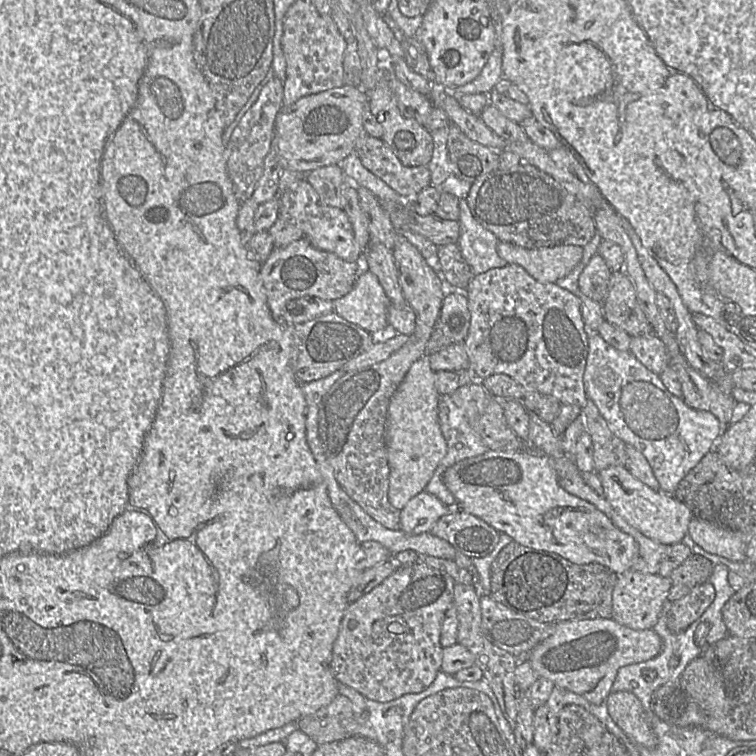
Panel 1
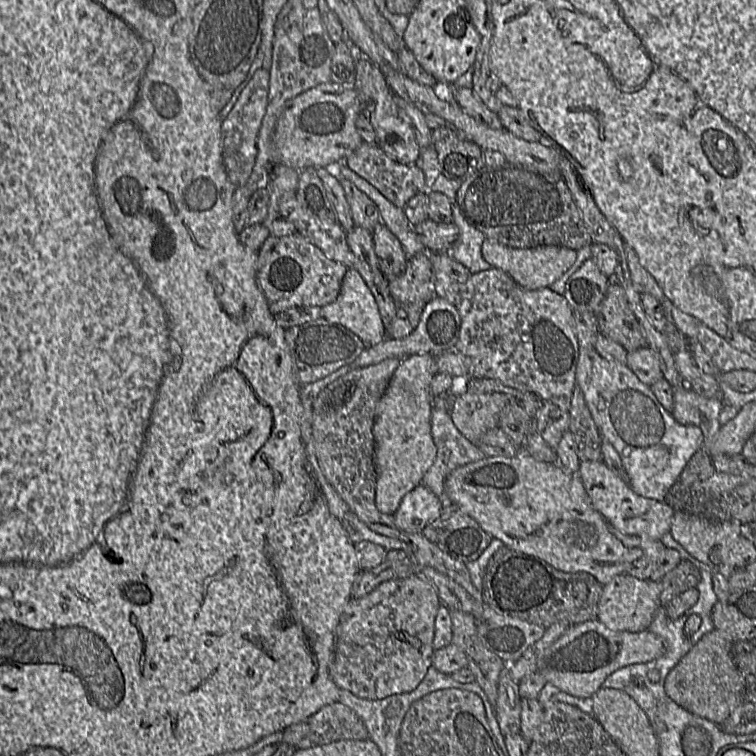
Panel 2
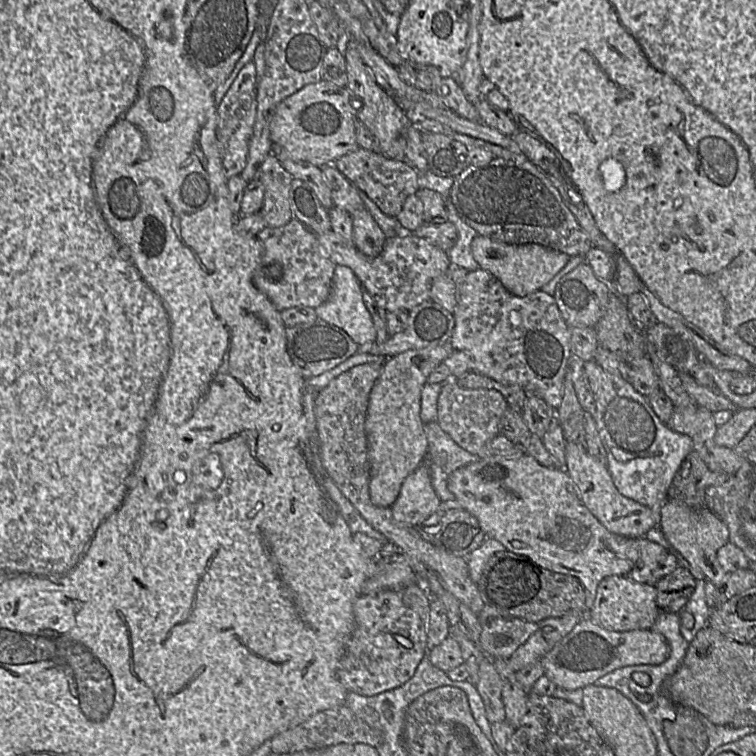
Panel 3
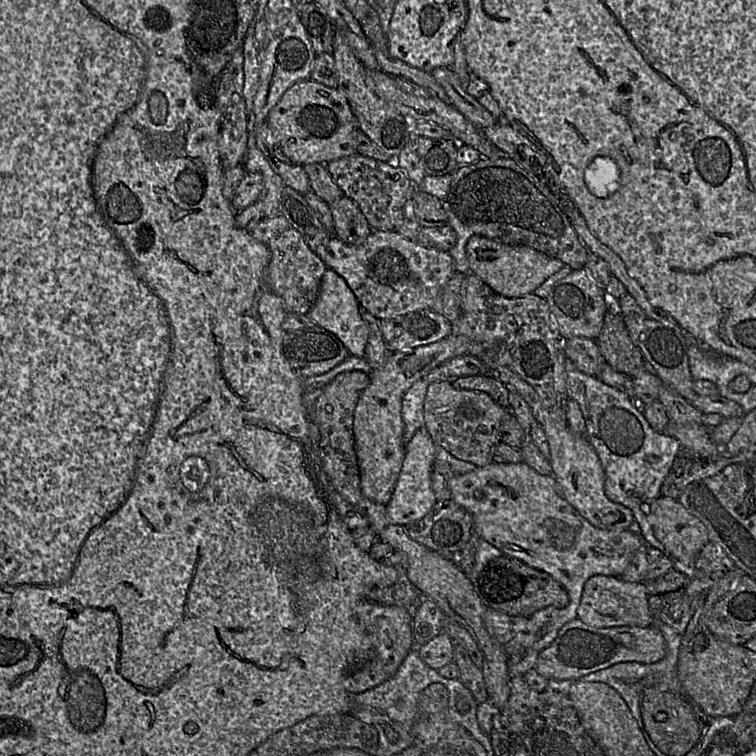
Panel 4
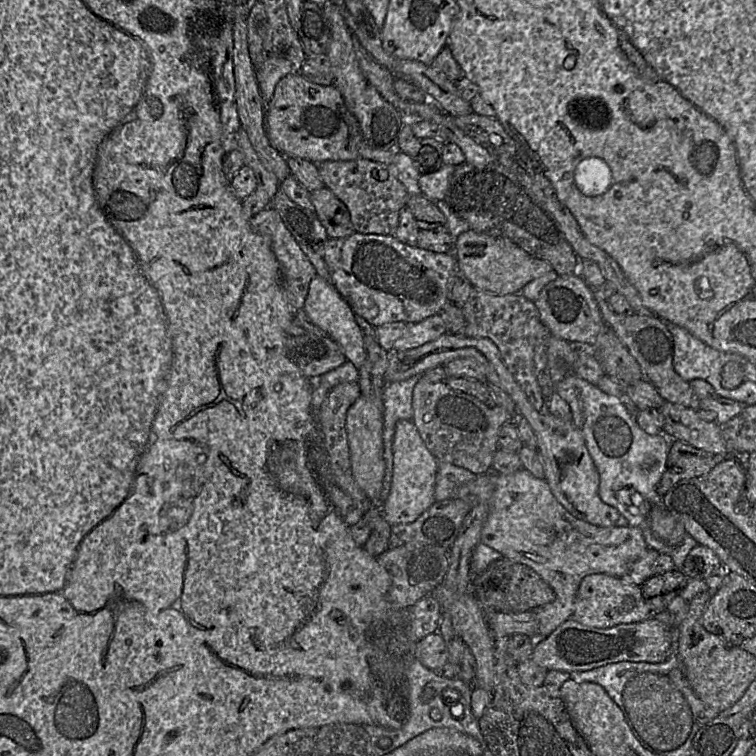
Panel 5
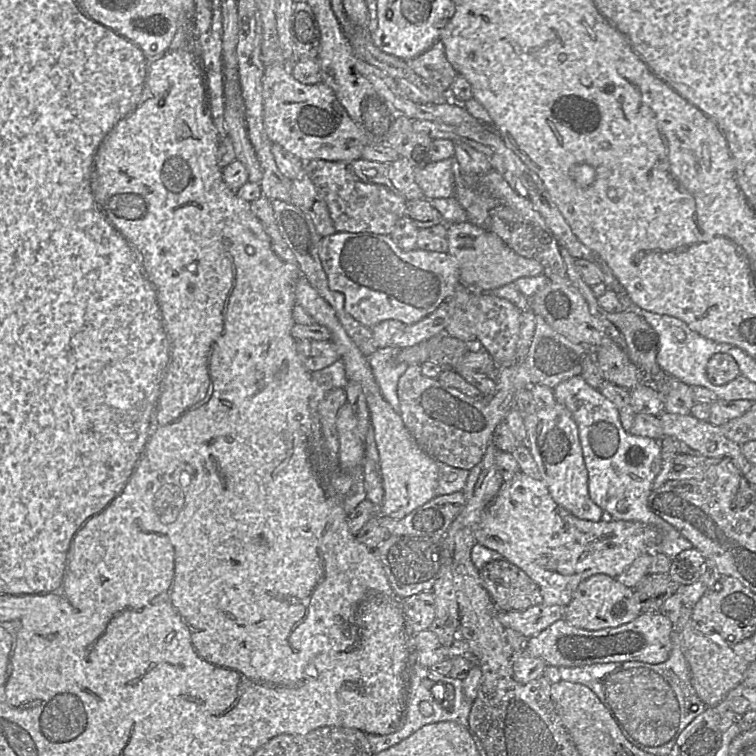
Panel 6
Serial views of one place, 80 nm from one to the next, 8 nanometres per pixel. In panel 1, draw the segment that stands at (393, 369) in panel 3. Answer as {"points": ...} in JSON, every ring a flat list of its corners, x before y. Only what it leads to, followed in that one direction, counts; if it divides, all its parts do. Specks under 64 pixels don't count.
{"points":[[425,354,412,364,391,397,388,406,385,428,385,443,390,469,388,500,398,510,402,510,413,497,426,490,436,468,447,453,447,443,443,437,438,417,439,398,440,394,435,386,435,372,430,367,428,354]]}

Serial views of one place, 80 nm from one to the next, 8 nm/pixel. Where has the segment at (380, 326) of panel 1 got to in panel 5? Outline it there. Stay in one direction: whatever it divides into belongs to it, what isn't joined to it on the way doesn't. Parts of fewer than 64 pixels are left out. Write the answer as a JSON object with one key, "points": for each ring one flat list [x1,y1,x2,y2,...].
{"points":[[315,276,309,286,309,291,303,310,309,318,309,322,327,333,335,340,344,353,347,361,354,364,359,370,367,356,364,334,355,321,355,314,349,303,339,294,332,283]]}

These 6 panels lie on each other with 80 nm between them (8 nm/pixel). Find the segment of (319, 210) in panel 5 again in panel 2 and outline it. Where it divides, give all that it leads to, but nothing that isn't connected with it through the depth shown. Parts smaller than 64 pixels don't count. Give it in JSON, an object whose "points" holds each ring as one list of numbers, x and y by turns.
{"points":[[383,224,371,231,376,256,381,270,391,281,405,273,409,256,397,237]]}

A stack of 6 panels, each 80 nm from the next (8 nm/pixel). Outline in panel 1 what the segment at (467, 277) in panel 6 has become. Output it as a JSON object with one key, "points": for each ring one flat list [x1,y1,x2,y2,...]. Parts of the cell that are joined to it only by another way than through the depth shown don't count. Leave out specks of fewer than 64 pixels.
{"points":[[499,241,497,253,508,264,524,268,535,280,554,283,566,276,580,262,583,248,576,245,523,248]]}

